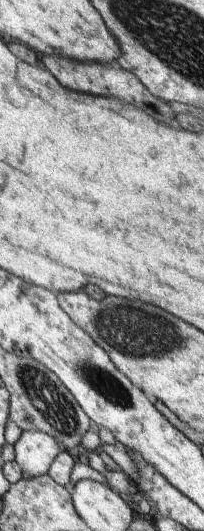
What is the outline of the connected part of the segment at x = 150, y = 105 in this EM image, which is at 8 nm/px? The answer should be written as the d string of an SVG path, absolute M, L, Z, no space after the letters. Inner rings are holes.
M42 55L43 64L47 66L47 70L69 90L77 90L77 92L85 92L85 94L99 94L99 96L113 96L121 98L129 104L139 106L143 112L147 112L149 116L153 116L157 122L163 120L171 120L173 124L175 113L160 98L153 96L145 88L145 85L133 73L125 70L116 60L108 63L100 63L99 61L83 62L77 59L70 59L59 55Z

